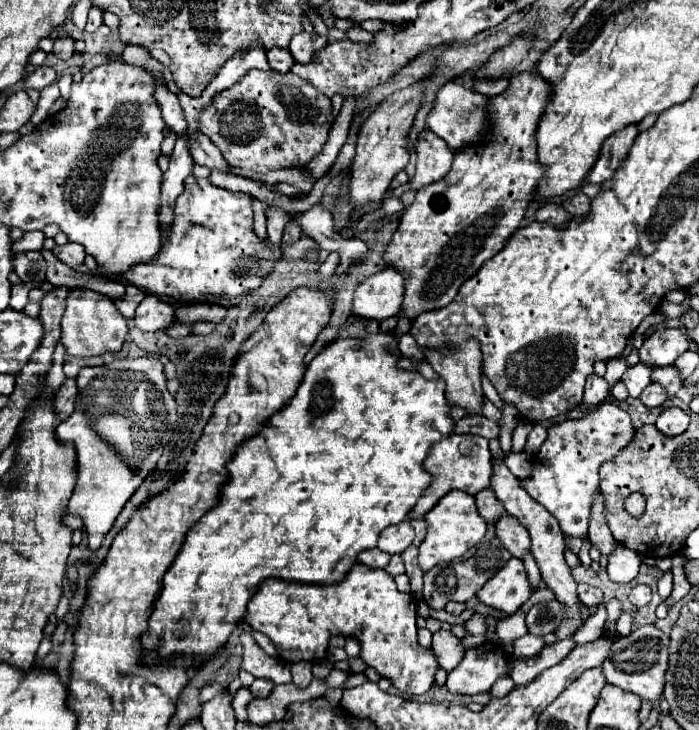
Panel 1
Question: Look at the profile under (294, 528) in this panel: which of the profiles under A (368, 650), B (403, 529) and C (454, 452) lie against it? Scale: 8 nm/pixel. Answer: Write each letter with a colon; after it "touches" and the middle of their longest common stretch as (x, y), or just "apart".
A: touches (295, 581)
B: touches (386, 527)
C: touches (427, 471)

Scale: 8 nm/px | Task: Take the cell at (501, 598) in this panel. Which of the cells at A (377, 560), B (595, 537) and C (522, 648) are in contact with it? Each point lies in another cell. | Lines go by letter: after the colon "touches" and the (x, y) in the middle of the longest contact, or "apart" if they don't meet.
A: apart
B: apart
C: apart

